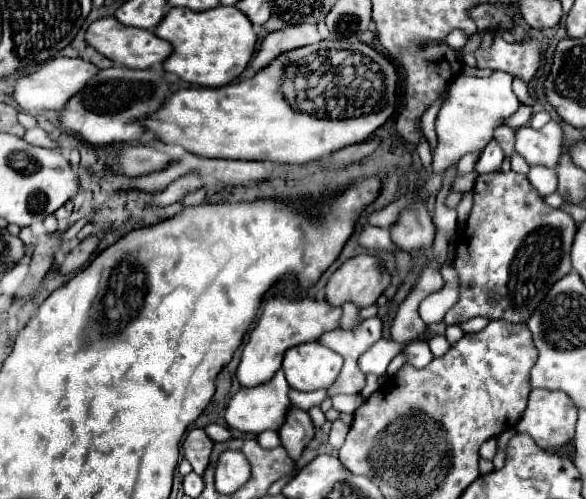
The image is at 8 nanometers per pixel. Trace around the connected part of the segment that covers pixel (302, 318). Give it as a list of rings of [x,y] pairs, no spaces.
[[[270,297],[264,307],[256,327],[250,331],[250,339],[242,349],[242,361],[236,369],[236,379],[240,387],[254,387],[270,381],[274,373],[282,365],[282,355],[286,349],[296,347],[300,343],[318,341],[322,333],[340,329],[340,307],[330,307],[326,301],[314,299],[296,299],[290,301],[288,297]]]

